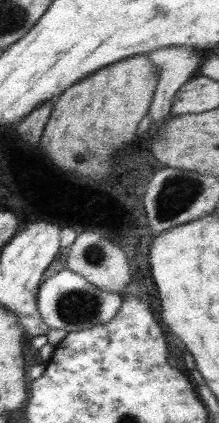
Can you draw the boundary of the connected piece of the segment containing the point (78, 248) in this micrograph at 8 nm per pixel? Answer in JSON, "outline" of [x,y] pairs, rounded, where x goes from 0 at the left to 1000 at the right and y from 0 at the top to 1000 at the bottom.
{"outline":[[[352,551],[342,570],[315,582],[324,591],[297,600],[292,631],[374,650],[416,674],[470,688],[543,693],[575,688],[584,669],[603,662],[598,634],[584,608],[521,570],[498,570],[443,551]]]}

